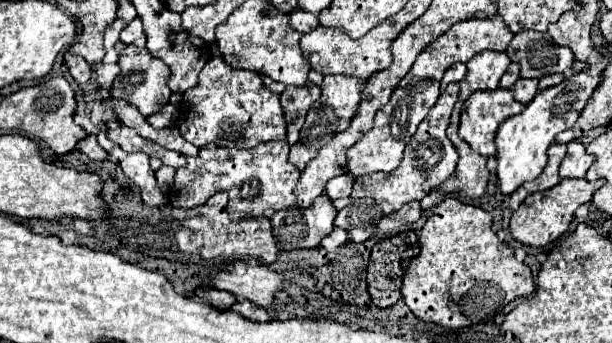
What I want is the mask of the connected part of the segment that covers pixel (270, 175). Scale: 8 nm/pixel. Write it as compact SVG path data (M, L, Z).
M287 141L259 143L253 149L223 149L207 145L201 149L199 157L187 157L187 165L175 171L169 203L173 207L191 209L203 205L215 193L225 191L229 195L227 213L233 221L245 217L271 217L281 209L293 207L297 203L295 185L299 181L299 171L287 161L287 149Z

